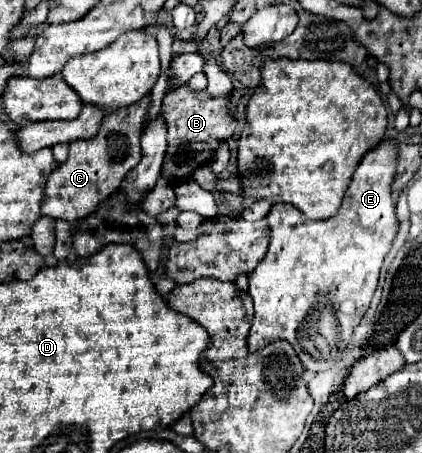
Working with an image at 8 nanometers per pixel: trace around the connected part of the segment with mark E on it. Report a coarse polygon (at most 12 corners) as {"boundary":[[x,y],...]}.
{"boundary":[[399,145],[369,149],[339,213],[277,203],[249,275],[257,351],[341,359],[399,231]]}

